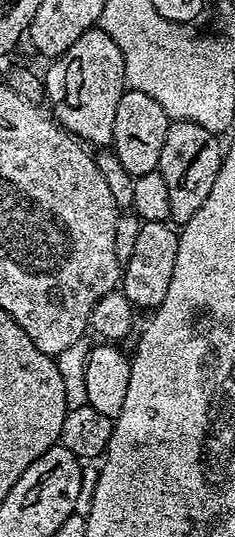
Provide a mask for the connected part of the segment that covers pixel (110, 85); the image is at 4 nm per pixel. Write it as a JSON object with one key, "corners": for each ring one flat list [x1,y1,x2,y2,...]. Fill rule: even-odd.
{"corners":[[97,25,90,27,69,45,57,63,63,66,63,83,48,82,45,87,45,99,51,102,50,114,55,123,84,144,96,143,96,148,106,148,113,137,113,117,117,117,117,105,127,82,117,41]]}

